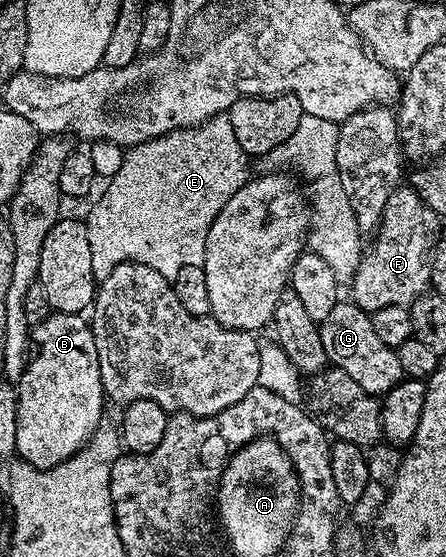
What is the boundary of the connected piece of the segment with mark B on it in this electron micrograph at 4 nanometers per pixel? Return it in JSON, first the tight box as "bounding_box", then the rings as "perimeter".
{"bounding_box":[16,313,106,470],"perimeter":[[[51,313],[48,318],[42,320],[37,326],[31,327],[30,330],[30,349],[28,351],[28,366],[24,370],[24,375],[19,380],[16,391],[16,411],[18,412],[18,432],[16,433],[16,453],[23,461],[30,463],[34,468],[39,470],[49,470],[58,464],[62,464],[67,458],[72,458],[77,451],[83,449],[85,443],[92,438],[92,433],[99,429],[102,424],[100,416],[106,407],[106,395],[102,376],[100,375],[100,361],[98,360],[98,348],[94,340],[89,319],[84,314],[57,314]]]}

